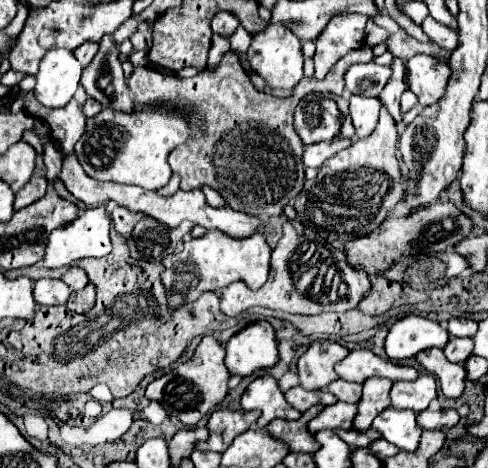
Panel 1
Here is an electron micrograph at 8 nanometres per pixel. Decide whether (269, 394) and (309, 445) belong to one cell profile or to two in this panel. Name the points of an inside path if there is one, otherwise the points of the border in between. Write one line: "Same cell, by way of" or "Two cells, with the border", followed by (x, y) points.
Two cells, with the border (265, 428), (272, 420), (275, 419), (289, 421), (298, 420), (298, 418), (302, 416), (302, 413)

